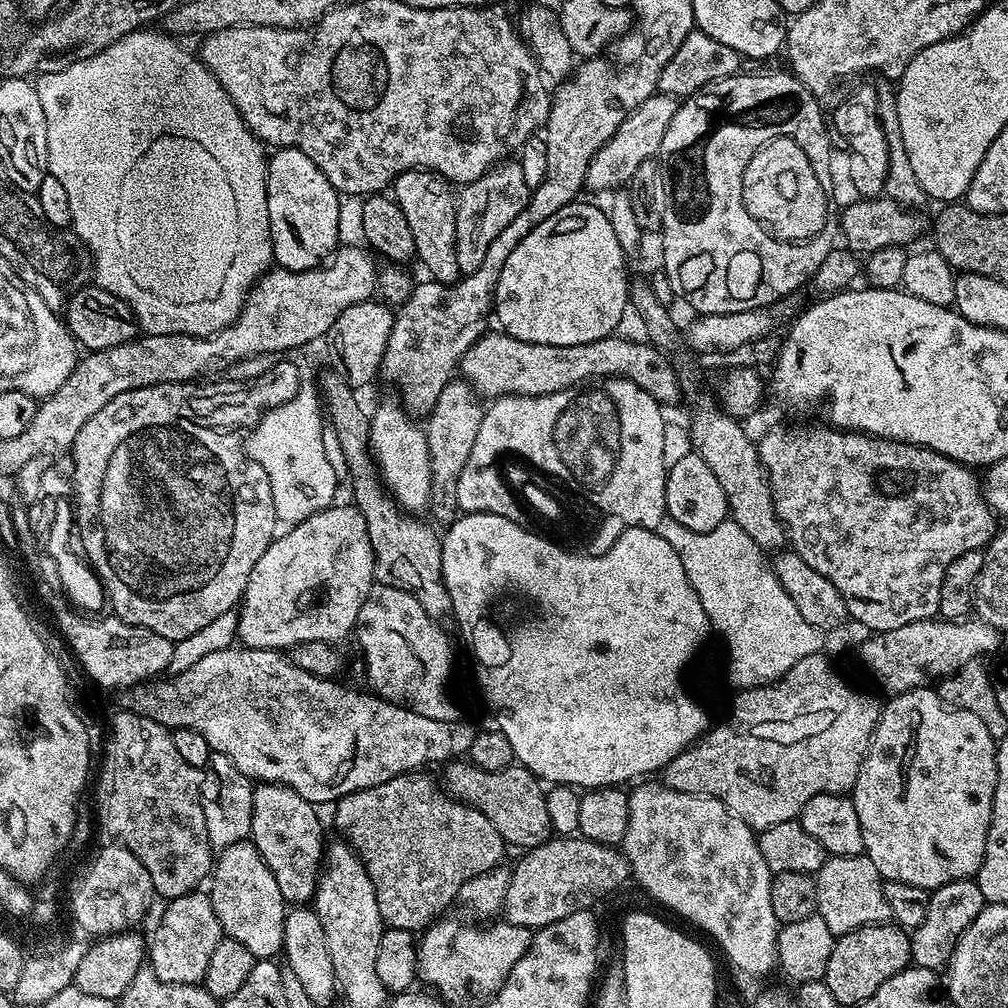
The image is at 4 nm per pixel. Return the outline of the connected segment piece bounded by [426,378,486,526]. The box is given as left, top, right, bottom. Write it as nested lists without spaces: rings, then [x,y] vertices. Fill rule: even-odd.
[[[453,378],[444,387],[442,394],[438,394],[438,402],[434,402],[432,411],[426,417],[432,471],[430,512],[433,512],[444,526],[451,525],[458,516],[456,506],[458,478],[462,474],[462,466],[466,466],[466,458],[470,458],[470,449],[474,446],[474,438],[478,438],[478,426],[482,426],[482,418],[486,411],[485,405],[480,403],[482,403],[481,397],[467,380]]]

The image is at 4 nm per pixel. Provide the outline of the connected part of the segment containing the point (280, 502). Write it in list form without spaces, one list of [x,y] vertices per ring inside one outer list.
[[[304,399],[288,400],[276,408],[267,409],[255,421],[256,429],[249,434],[248,440],[246,436],[248,457],[266,470],[274,494],[276,519],[284,526],[302,523],[315,512],[332,507],[337,499],[336,468],[324,445],[326,420],[322,415],[322,404],[319,399]]]

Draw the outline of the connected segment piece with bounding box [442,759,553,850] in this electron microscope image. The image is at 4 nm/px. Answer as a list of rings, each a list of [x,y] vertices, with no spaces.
[[[458,759],[443,765],[442,772],[444,791],[455,800],[486,814],[490,826],[498,830],[505,845],[512,847],[513,844],[519,850],[537,848],[553,835],[550,814],[546,814],[545,793],[542,788],[540,792],[541,781],[528,768],[513,766],[503,770],[482,770],[474,763]]]

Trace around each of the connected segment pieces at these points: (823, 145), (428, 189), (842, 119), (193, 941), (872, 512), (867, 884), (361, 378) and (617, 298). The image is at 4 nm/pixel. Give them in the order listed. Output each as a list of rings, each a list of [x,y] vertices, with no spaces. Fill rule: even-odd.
[[[772,72],[769,76],[737,74],[687,97],[677,107],[666,130],[666,138],[662,138],[658,163],[668,202],[662,229],[662,269],[669,276],[675,295],[680,300],[684,299],[693,308],[693,313],[709,316],[767,308],[777,300],[791,297],[791,292],[798,291],[807,280],[809,283],[815,277],[818,266],[826,262],[826,254],[830,254],[834,247],[834,240],[827,234],[819,234],[803,242],[777,239],[766,231],[764,224],[747,212],[743,204],[743,171],[750,158],[772,139],[797,137],[803,127],[805,139],[802,145],[806,155],[813,159],[817,175],[826,178],[830,172],[833,137],[829,125],[825,123],[826,112],[820,109],[821,101],[798,77],[784,72]]]
[[[414,168],[411,172],[401,172],[391,185],[390,192],[402,214],[406,214],[406,222],[410,222],[410,231],[414,234],[416,247],[415,259],[424,263],[431,279],[439,284],[455,284],[462,273],[456,253],[458,196],[453,185],[436,172],[430,172],[426,168]]]
[[[871,83],[858,85],[833,112],[830,112],[830,124],[837,137],[844,136],[849,150],[852,151],[848,156],[848,180],[857,192],[855,195],[865,200],[883,197],[887,172],[890,170],[889,151],[882,122],[876,113],[875,87]]]
[[[197,890],[167,901],[163,906],[160,925],[153,930],[152,940],[150,936],[146,944],[147,963],[154,974],[162,978],[162,982],[200,984],[206,974],[206,966],[210,963],[210,954],[214,954],[214,946],[218,946],[222,939],[212,897],[207,891]]]
[[[835,426],[812,428],[805,436],[795,436],[788,428],[772,428],[761,440],[758,440],[758,451],[764,468],[768,471],[768,481],[772,487],[774,510],[784,525],[787,543],[791,551],[796,552],[810,570],[818,570],[822,578],[834,582],[834,586],[844,595],[844,604],[848,607],[849,617],[879,634],[898,630],[910,622],[933,619],[939,613],[938,598],[942,594],[942,578],[946,566],[970,550],[981,550],[998,531],[998,517],[990,505],[984,501],[984,490],[981,477],[975,476],[973,469],[966,464],[946,458],[919,444],[906,444],[903,440],[883,440],[880,436],[869,436],[867,432],[841,430]]]
[[[867,854],[859,856],[828,856],[822,867],[814,874],[816,882],[816,910],[830,926],[832,935],[844,936],[862,926],[885,923],[890,917],[890,906],[886,906],[884,877],[870,862]]]
[[[379,299],[363,300],[350,310],[338,314],[338,322],[328,331],[328,356],[332,359],[331,371],[345,380],[354,390],[361,390],[375,376],[381,375],[380,363],[386,354],[386,342],[390,342],[390,330],[396,321],[393,309]]]
[[[580,203],[567,204],[562,210],[550,214],[546,222],[534,226],[534,230],[514,246],[514,254],[510,254],[510,258],[506,258],[506,266],[502,266],[496,287],[494,316],[500,319],[499,327],[503,331],[522,342],[550,346],[578,346],[594,342],[613,335],[619,329],[616,327],[624,311],[629,311],[630,279],[624,269],[626,257],[622,246],[618,246],[614,226],[610,226],[606,214],[595,203]]]

